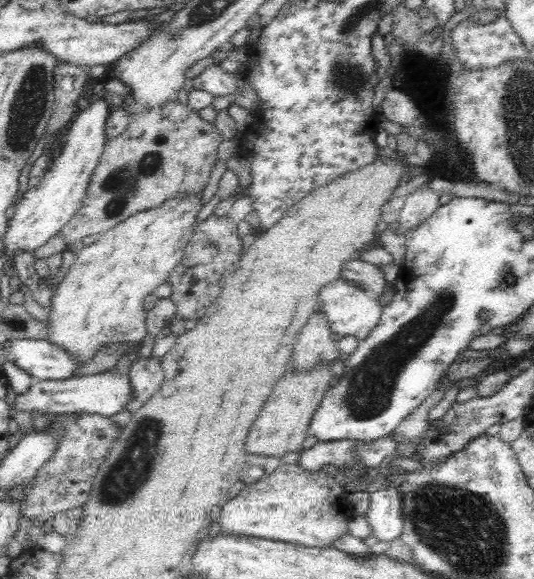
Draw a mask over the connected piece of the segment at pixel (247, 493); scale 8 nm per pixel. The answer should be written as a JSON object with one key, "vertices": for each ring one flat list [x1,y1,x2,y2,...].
{"vertices":[[281,463,272,474,264,475,257,481,246,482,244,489,223,505,217,523,223,535,282,541,307,548,326,547,348,533,348,522,354,516,350,497,351,494,328,473,307,472,299,464]]}

